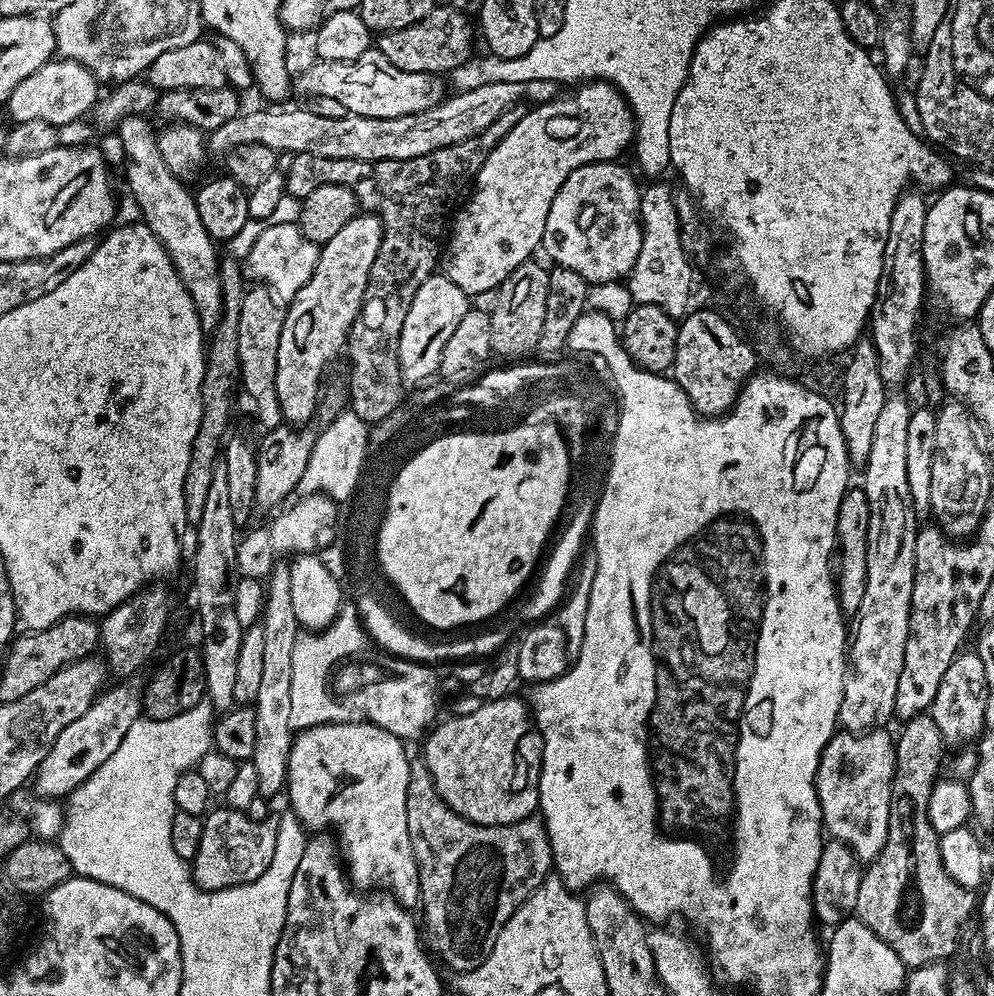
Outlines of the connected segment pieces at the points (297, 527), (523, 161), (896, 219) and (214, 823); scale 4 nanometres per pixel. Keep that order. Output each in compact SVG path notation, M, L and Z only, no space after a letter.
M319 494L305 496L296 502L297 504L289 503L283 510L277 511L273 515L277 516L268 524L268 530L256 528L253 532L245 531L241 535L236 545L234 565L241 577L263 581L278 558L292 558L297 553L315 553L333 539L332 527L336 524L337 501Z
M593 79L565 92L568 92L565 96L563 93L550 102L535 105L524 115L522 122L498 142L476 175L476 192L470 202L455 213L454 228L451 227L441 253L440 270L469 296L495 291L517 266L534 254L534 248L543 243L550 202L554 202L554 194L558 194L562 182L566 182L571 172L587 164L615 161L627 148L629 151L633 143L636 121L632 119L631 106L616 87L606 80Z
M905 190L898 198L898 202L894 202L894 214L890 214L890 234L886 234L886 250L882 254L882 274L878 278L876 301L870 317L870 339L878 350L878 370L882 374L882 382L889 386L902 383L916 360L916 323L920 320L924 300L926 304L922 230L926 230L929 201L924 200L923 195L925 196L925 193L920 190Z
M227 806L215 808L203 817L202 842L198 845L198 854L190 861L192 881L207 892L254 882L254 878L270 866L270 858L274 858L274 846L278 842L275 819L252 822L244 810Z

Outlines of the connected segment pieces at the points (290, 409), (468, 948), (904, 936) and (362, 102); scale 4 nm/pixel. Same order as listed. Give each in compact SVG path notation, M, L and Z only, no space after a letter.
M357 214L350 222L346 222L346 226L342 226L342 230L338 230L338 234L334 234L334 238L330 238L325 242L325 244L321 247L320 250L320 257L318 258L318 266L314 266L314 274L310 274L310 282L306 282L306 286L302 286L302 290L298 290L298 294L292 299L291 304L287 305L285 314L284 314L284 325L282 326L282 338L278 342L278 378L276 379L276 385L278 386L278 402L282 406L282 414L284 415L285 421L289 425L292 426L304 426L308 419L311 418L312 415L315 414L316 408L318 412L318 405L321 403L322 400L322 387L320 388L320 379L324 376L324 371L328 368L328 363L331 362L332 359L335 358L336 355L341 355L342 349L345 347L348 334L352 330L352 323L356 321L356 315L359 314L361 306L364 304L364 295L366 294L366 286L368 285L368 279L370 278L370 270L374 266L374 258L378 258L378 246L382 246L382 234L384 233L384 228L380 224L380 220L378 217L371 215L371 214Z
M416 758L411 761L412 769L410 770L410 786L406 786L406 818L408 819L408 829L410 830L410 842L414 846L414 858L416 859L416 865L418 866L418 878L420 879L420 902L419 907L421 909L424 908L424 924L423 927L426 929L428 927L428 932L432 935L432 944L434 947L440 951L440 956L445 960L446 963L449 964L450 967L456 968L455 971L457 973L469 972L472 968L477 968L478 966L482 966L482 962L487 958L490 954L490 950L494 946L494 942L498 938L498 934L502 930L502 926L506 926L506 922L510 922L510 918L514 914L514 910L518 910L518 906L522 906L522 902L526 902L526 898L530 898L530 894L532 893L537 886L543 881L549 879L550 873L553 871L552 867L552 847L550 846L550 842L548 841L548 831L544 828L544 821L540 818L529 818L526 820L519 820L518 822L514 822L513 824L475 824L472 820L467 820L466 817L460 816L457 814L455 810L448 805L444 801L443 798L438 794L438 790L434 786L434 782L432 781L432 775L430 774L430 770L425 766L423 759Z
M930 714L922 716L915 716L909 720L903 721L900 736L895 737L896 741L896 777L892 779L892 801L890 802L890 822L888 823L888 833L886 834L886 846L882 846L882 850L878 854L878 858L871 861L863 869L863 876L861 878L861 886L858 891L857 906L855 915L866 926L870 926L870 930L874 930L874 934L878 934L878 938L882 938L882 942L886 942L890 946L890 950L894 950L894 954L898 954L900 961L904 963L909 969L917 968L923 964L932 964L935 962L944 962L956 952L956 939L960 936L960 931L964 928L964 923L968 919L973 919L974 913L978 908L978 896L971 888L963 888L958 886L958 882L954 882L954 878L950 878L950 874L946 874L946 870L942 866L942 854L940 853L940 837L941 835L934 830L928 817L927 806L930 803L930 794L933 786L935 786L940 772L940 759L944 756L946 745L942 734L938 734L938 726L934 723L934 718Z
M369 50L362 54L362 58L351 60L350 62L330 62L329 60L317 59L316 64L312 64L300 77L295 77L294 92L305 98L314 96L325 96L334 98L346 106L346 110L353 116L365 116L366 118L402 118L406 114L416 114L427 108L433 108L435 104L445 99L444 84L439 75L430 72L407 72L398 70L394 62L386 58L378 50Z

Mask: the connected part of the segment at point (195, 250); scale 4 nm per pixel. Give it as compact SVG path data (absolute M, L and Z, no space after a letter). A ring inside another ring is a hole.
M127 116L116 127L116 134L122 146L124 154L124 172L128 188L142 214L142 222L163 243L168 257L171 259L184 289L190 294L195 309L198 310L201 328L211 332L220 321L220 315L224 312L224 291L220 281L220 254L217 254L217 245L212 237L206 233L206 228L199 217L195 195L183 185L185 184L178 176L174 175L169 166L162 159L161 151L158 150L155 129L146 122L144 116Z

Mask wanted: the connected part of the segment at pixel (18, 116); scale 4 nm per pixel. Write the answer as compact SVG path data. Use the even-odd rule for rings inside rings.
M53 58L43 64L28 78L22 78L18 86L8 95L6 112L13 121L31 122L42 118L42 122L50 122L57 126L72 124L79 116L84 116L93 111L102 89L96 76L89 68L73 60Z

